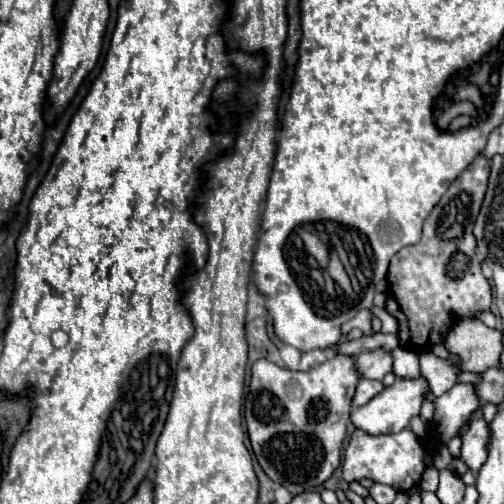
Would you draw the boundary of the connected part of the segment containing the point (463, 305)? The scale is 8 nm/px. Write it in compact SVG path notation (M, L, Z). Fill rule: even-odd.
M477 156L475 162L463 170L443 194L439 204L431 210L423 224L423 238L413 246L401 248L389 264L389 296L387 296L387 312L399 320L399 342L403 348L413 352L427 352L433 344L443 342L451 324L459 318L471 318L477 310L489 310L491 306L491 286L481 274L481 266L475 254L477 242L473 236L473 224L479 214L489 178L489 160L485 156Z

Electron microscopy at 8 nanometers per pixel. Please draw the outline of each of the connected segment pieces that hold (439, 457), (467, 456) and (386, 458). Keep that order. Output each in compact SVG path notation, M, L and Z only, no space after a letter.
M461 382L461 384L455 384L441 398L435 398L431 392L427 398L435 400L435 418L431 424L431 432L437 434L439 442L441 442L441 448L435 454L433 462L435 462L437 470L447 470L453 460L453 456L447 452L447 440L459 434L465 420L479 406L477 386L471 382Z
M483 418L473 420L469 430L461 436L461 440L463 440L461 458L471 468L471 472L479 472L479 468L487 460L487 452L489 452L489 440L491 440L489 422L485 422Z
M403 428L397 434L377 434L371 436L363 430L355 430L351 434L349 446L345 448L345 458L343 458L343 478L347 482L361 480L361 478L371 478L373 482L387 484L399 492L409 492L413 486L421 482L421 476L425 472L425 452L433 454L437 452L435 440L423 440L413 434L411 428Z

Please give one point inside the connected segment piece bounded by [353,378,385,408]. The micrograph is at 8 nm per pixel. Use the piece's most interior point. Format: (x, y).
(366, 389)

